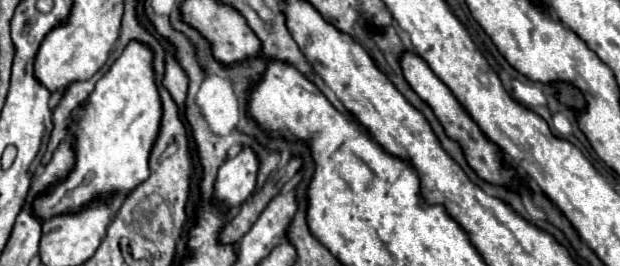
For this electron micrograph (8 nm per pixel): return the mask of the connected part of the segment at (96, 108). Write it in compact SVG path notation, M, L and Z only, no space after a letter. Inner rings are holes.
M129 42L111 70L95 84L87 102L71 112L67 130L73 138L73 172L61 184L53 184L45 196L37 196L33 212L41 216L41 222L49 220L49 216L61 216L61 212L73 212L73 208L89 204L93 196L109 196L109 192L113 192L113 198L127 196L149 178L149 150L161 122L161 100L151 58L153 52L147 46Z

